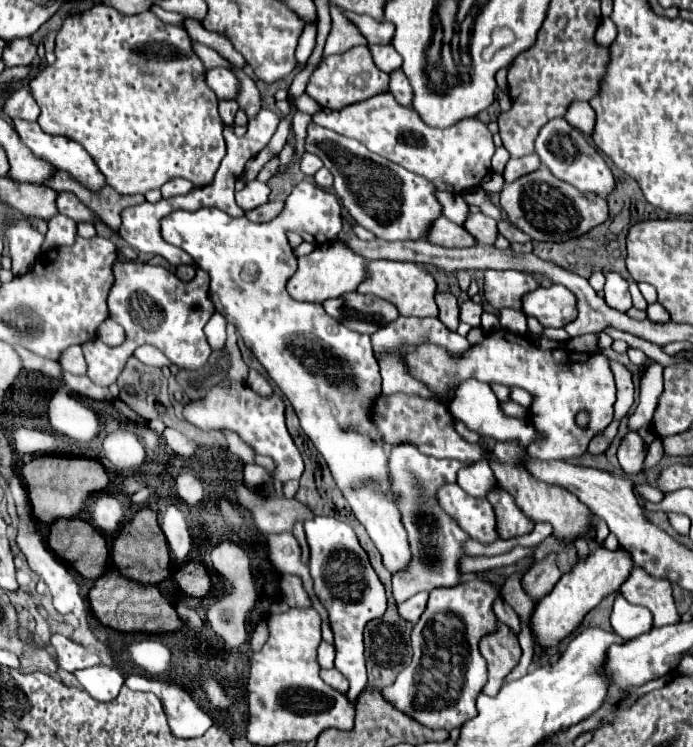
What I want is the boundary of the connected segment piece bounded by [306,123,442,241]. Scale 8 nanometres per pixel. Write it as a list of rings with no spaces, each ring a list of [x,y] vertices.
[[[308,125],[306,151],[322,159],[324,167],[334,175],[334,191],[348,215],[386,241],[426,241],[432,223],[442,215],[442,205],[436,197],[436,187],[422,175],[414,175],[388,159],[374,155],[362,143],[338,135],[330,129]]]

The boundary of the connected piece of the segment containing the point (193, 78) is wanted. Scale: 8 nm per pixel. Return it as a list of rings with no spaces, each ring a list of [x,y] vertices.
[[[98,5],[64,21],[56,37],[56,63],[30,79],[28,87],[40,107],[38,123],[46,133],[78,141],[118,193],[134,195],[160,189],[174,177],[188,179],[194,187],[212,183],[226,153],[218,99],[204,83],[204,65],[190,47],[184,29],[162,23],[152,11],[122,15],[114,7]]]

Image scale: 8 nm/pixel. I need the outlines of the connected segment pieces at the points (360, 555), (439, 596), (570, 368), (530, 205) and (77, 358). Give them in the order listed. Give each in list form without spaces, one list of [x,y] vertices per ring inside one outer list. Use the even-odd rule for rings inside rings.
[[[314,517],[304,523],[306,537],[310,543],[310,573],[314,579],[316,597],[328,609],[336,657],[334,666],[342,675],[346,675],[350,689],[348,699],[356,700],[356,695],[366,685],[366,659],[362,631],[368,621],[380,619],[386,611],[386,591],[376,571],[372,569],[366,551],[360,547],[354,529],[334,517]]]
[[[470,581],[458,587],[438,587],[430,591],[430,599],[426,611],[420,621],[412,629],[412,663],[396,677],[394,685],[384,687],[382,695],[396,705],[402,713],[410,715],[418,723],[430,729],[446,729],[452,731],[460,727],[464,721],[476,715],[476,697],[484,687],[484,659],[478,649],[478,641],[482,635],[494,631],[496,617],[492,613],[492,603],[498,597],[494,587],[484,581]]]
[[[506,329],[488,331],[484,341],[472,345],[462,359],[454,359],[450,351],[442,351],[442,347],[434,347],[432,343],[406,347],[406,351],[410,351],[410,367],[414,367],[414,375],[418,375],[426,387],[434,387],[434,391],[450,387],[450,379],[454,379],[454,387],[458,387],[458,383],[468,377],[484,383],[498,381],[508,387],[522,387],[530,391],[534,395],[534,405],[530,407],[528,419],[546,433],[546,439],[542,443],[532,443],[528,453],[544,461],[567,460],[583,455],[592,437],[606,429],[614,419],[616,381],[604,355],[574,353],[562,347],[544,351],[530,343],[528,337]],[[580,409],[586,409],[590,415],[588,429],[580,429],[574,421]]]
[[[544,165],[530,175],[522,175],[522,179],[516,179],[514,183],[504,183],[500,207],[510,223],[526,231],[534,241],[568,241],[608,221],[606,199],[594,193],[580,193],[570,183],[556,179]]]
[[[70,347],[68,351],[64,351],[60,357],[60,363],[66,371],[74,375],[86,375],[86,361],[82,355],[82,347]]]

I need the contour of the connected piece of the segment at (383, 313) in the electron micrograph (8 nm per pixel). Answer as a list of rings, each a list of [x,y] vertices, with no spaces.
[[[358,291],[326,299],[322,305],[328,315],[336,317],[348,329],[368,335],[376,333],[398,317],[398,311],[392,303],[374,295],[362,295]]]

